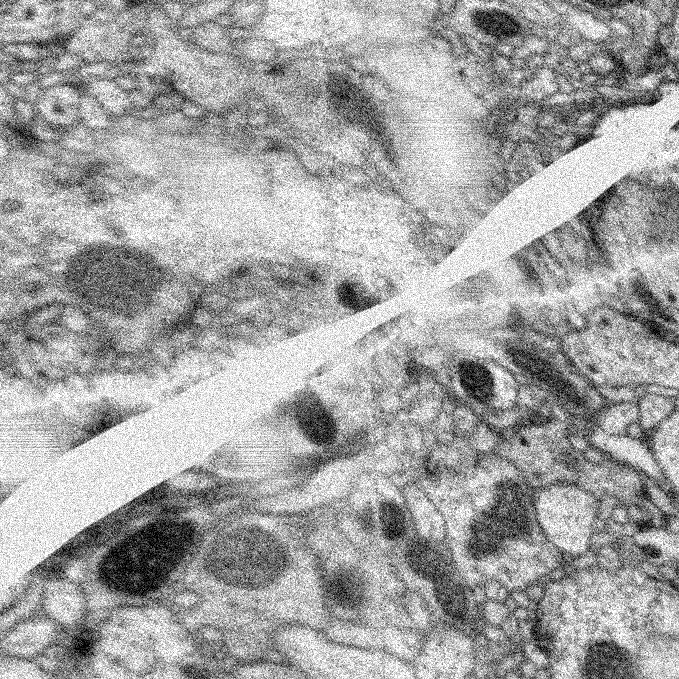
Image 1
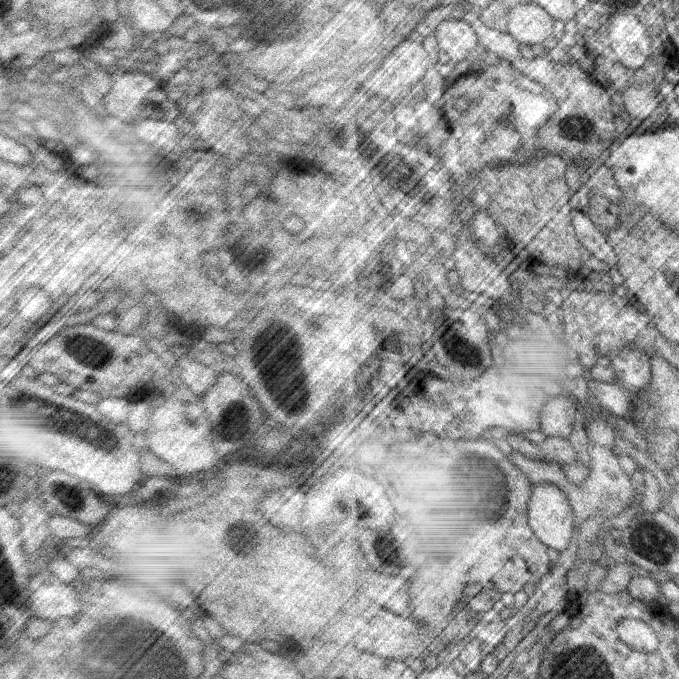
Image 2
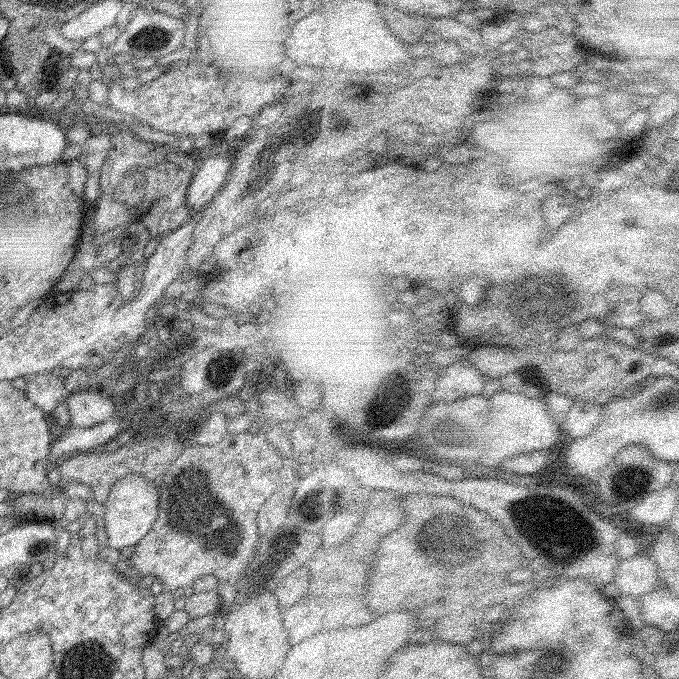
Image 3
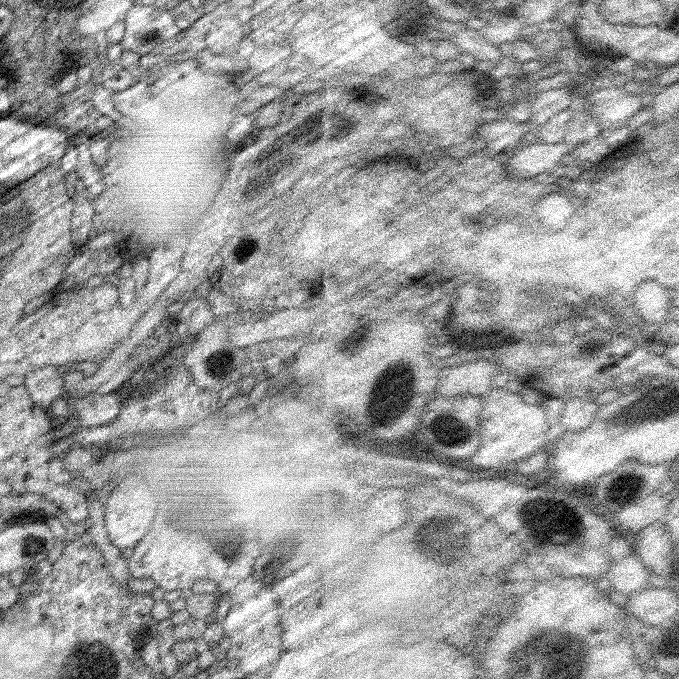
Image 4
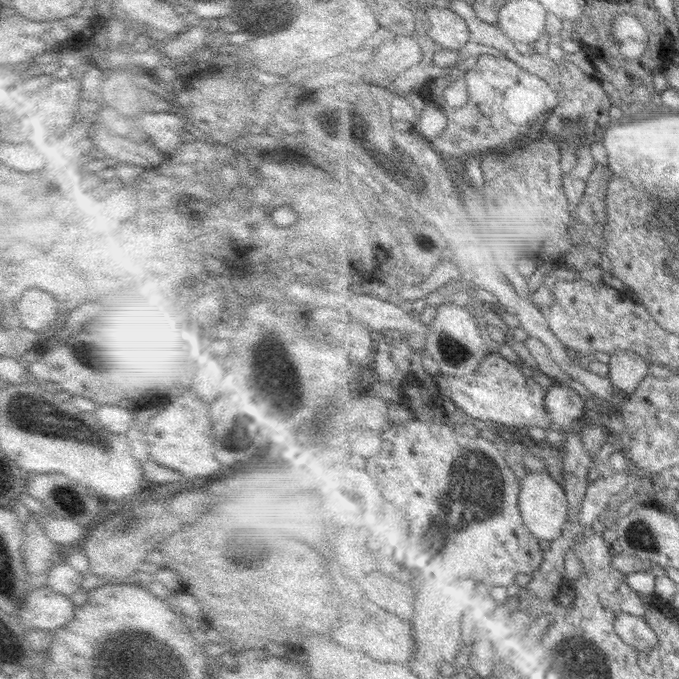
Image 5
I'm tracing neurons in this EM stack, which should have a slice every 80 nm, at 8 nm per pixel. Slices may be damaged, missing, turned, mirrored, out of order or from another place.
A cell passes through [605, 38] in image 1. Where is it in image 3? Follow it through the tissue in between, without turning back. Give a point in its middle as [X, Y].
[103, 14]

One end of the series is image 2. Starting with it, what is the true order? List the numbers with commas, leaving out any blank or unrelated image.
2, 5, 4, 3, 1

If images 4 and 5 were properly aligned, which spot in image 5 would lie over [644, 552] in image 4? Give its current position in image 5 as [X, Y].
[41, 560]

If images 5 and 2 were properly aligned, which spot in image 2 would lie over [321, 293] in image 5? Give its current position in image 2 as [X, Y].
[328, 301]

